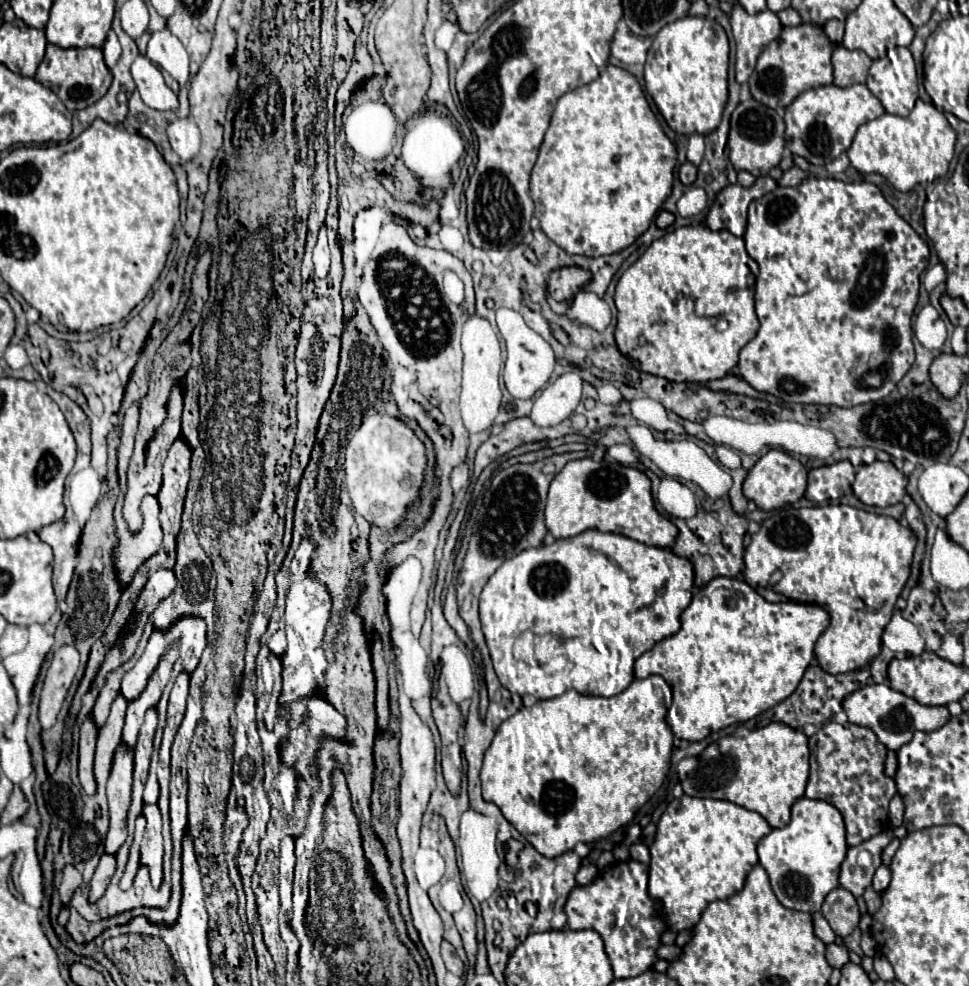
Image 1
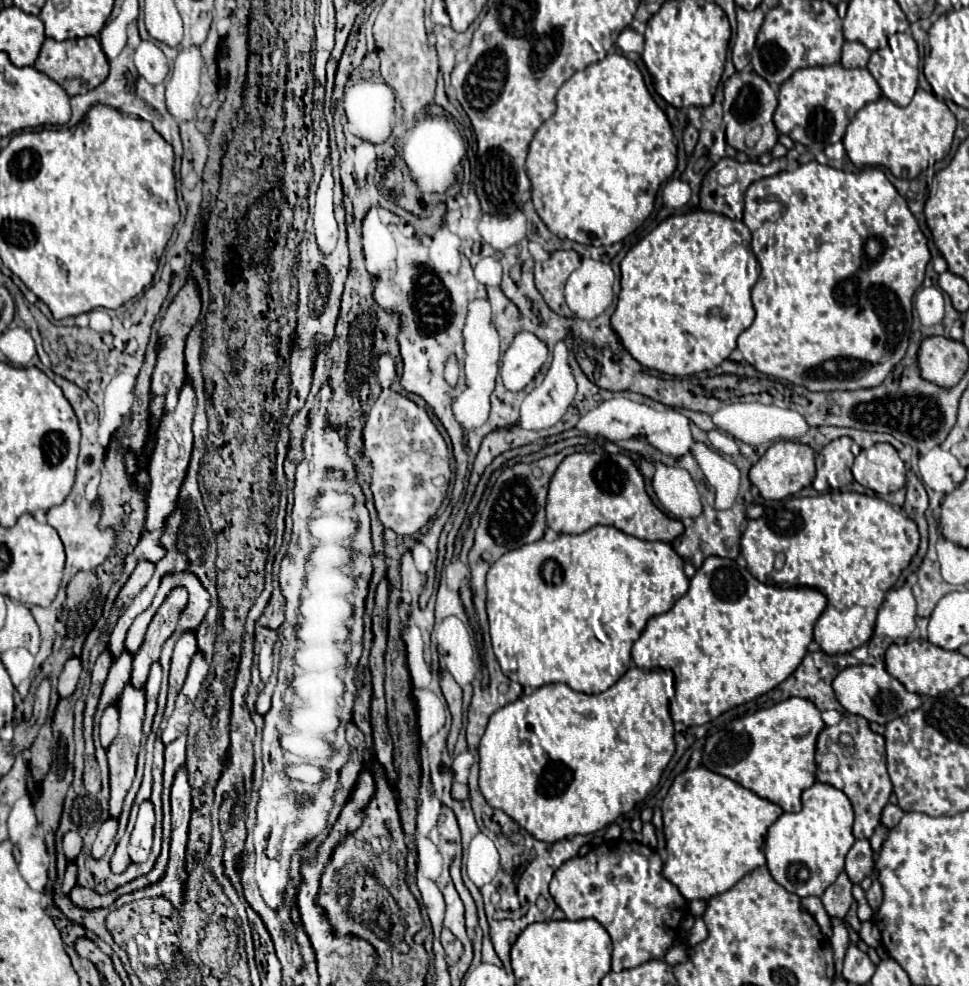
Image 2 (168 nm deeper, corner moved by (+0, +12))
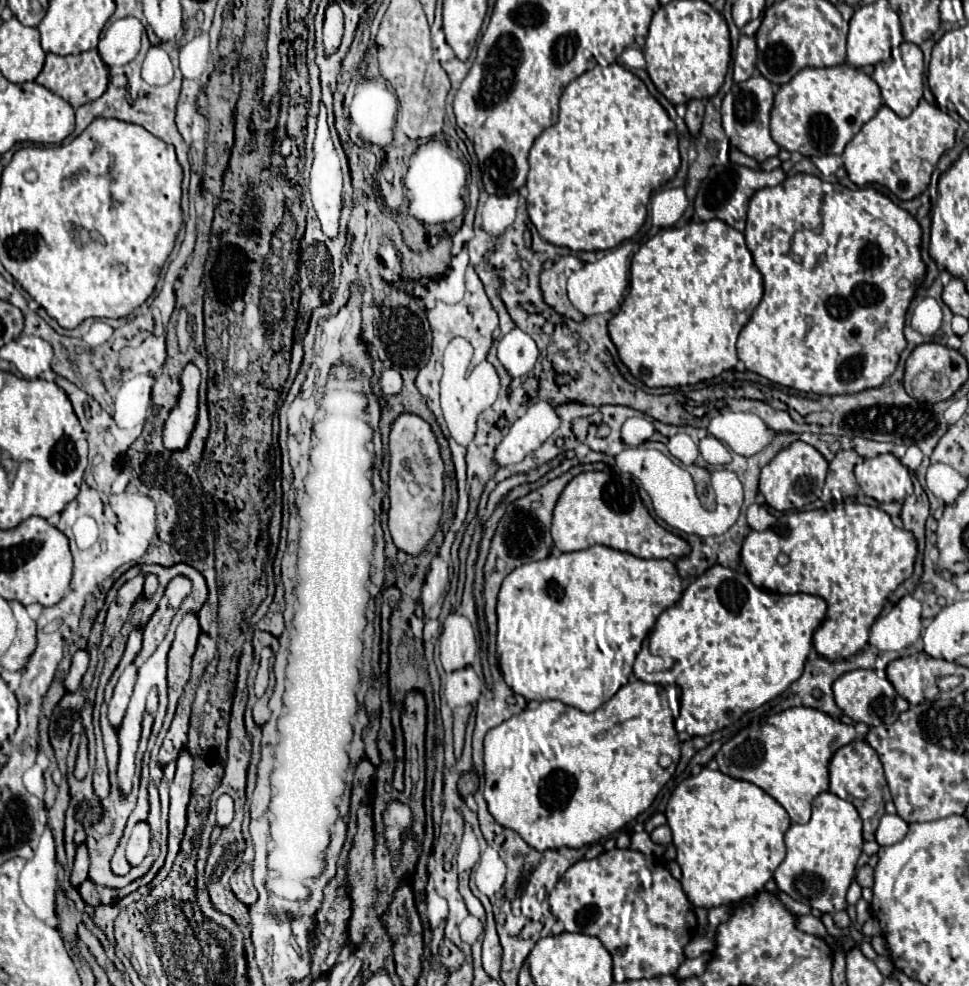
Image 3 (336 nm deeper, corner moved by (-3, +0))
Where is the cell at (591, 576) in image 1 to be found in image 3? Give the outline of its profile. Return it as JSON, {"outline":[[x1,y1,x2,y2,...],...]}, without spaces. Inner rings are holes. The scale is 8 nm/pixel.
{"outline":[[589,546,585,550,579,552,569,552,569,554,561,554,561,556,547,556,545,560,537,560,537,562,529,562,523,564,519,568,515,568,513,572,509,572,501,584,499,590,499,598,497,598,497,618,499,618,499,630,497,630,497,654,499,654,499,668,503,672,503,678,507,682,507,686,515,692,521,694,525,700,561,700,567,706,579,708,583,712,595,712,597,708,601,708,621,686,625,686,629,682,629,676,633,672,633,662,637,658,637,652,641,650,641,642,645,640,645,636,649,634,649,630,653,628,657,616,675,606,675,602,679,602,679,598,683,596,683,580,675,568,673,562,669,560,645,560,645,558,637,558,633,554,627,552,619,552,613,550,609,546]]}

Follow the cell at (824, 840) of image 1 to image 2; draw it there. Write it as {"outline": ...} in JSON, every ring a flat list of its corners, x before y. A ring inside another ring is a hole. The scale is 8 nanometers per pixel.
{"outline":[[816,782,802,794,802,812,782,814,768,832,766,860,772,878,788,892,804,896,822,896,844,870,844,858,854,844,852,834,854,810,848,796,830,786]]}

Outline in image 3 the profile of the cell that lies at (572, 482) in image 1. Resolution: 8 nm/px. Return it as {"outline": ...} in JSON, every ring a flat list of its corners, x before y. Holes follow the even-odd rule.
{"outline":[[581,472,561,492,551,524,553,544,561,552,575,552,593,544,603,544,621,552,629,552,639,558,669,558,687,556,689,544,659,526,641,502,637,484,623,474,613,472]]}

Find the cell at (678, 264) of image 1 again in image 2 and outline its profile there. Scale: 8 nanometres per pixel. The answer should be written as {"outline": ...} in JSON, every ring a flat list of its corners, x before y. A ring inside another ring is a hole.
{"outline":[[696,210,696,212,688,212,688,214,678,214,678,216,670,216,664,222,660,222,648,236,644,236,636,246,632,246,628,250,628,254,624,256,622,264,622,280,620,280,620,294,618,294,618,304,616,310,610,318,612,330,620,336,624,348,630,352,630,356,634,360,638,360,642,366,656,370,660,374,670,374,670,376,686,376,686,374,696,374,696,372,704,372,704,370,714,370,720,362,728,360,728,356,732,354,732,350,736,348,736,338,740,332,744,332,752,320,754,320,754,306,750,300,750,292,754,288,754,284,758,282,760,276,760,264,752,252,750,246,750,230,746,228,744,222,738,220,730,220,728,216,722,214,712,214,712,212,704,212,704,210],[712,308,718,308,718,314,710,314]]}

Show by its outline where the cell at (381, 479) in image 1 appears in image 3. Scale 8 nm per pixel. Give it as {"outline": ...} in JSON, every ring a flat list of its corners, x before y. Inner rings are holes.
{"outline":[[399,414,389,430,389,532,399,550,417,556,437,532,443,512,443,478,445,464,431,426,417,414]]}

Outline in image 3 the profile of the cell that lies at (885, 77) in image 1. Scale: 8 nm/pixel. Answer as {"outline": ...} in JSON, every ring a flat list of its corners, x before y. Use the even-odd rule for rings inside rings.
{"outline":[[903,42,899,47,892,49,891,60,879,62,873,72,873,80,881,88,883,102,897,114,897,116,909,116,917,102,923,97,925,64,924,55,919,46]]}

